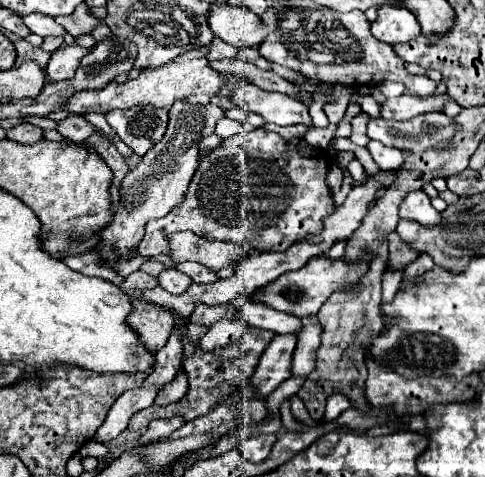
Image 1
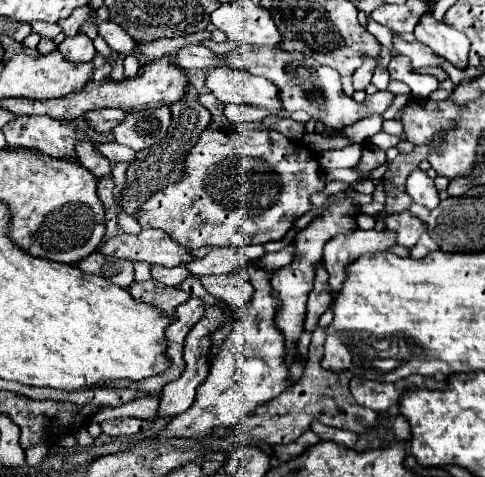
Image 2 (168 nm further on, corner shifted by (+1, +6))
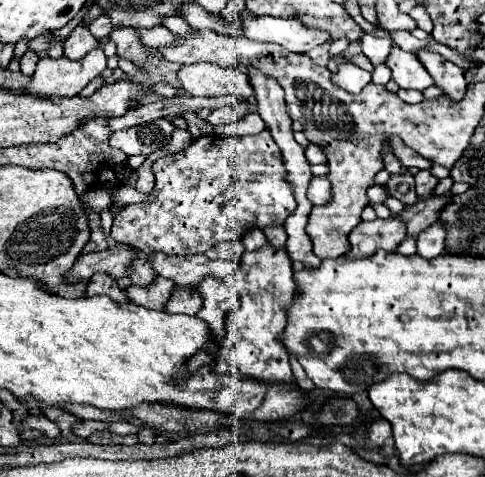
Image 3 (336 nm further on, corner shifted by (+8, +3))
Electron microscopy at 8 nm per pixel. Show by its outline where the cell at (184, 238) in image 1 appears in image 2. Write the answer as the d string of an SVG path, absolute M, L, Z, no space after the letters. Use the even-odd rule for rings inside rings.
M145 229L137 235L121 233L103 243L97 251L133 263L145 261L149 265L163 265L163 267L177 267L193 259L187 249L171 241L171 237L167 237L167 233L159 229Z

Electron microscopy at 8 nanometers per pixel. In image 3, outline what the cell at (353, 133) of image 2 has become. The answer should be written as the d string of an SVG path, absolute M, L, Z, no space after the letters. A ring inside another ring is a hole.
M308 144L308 148L306 148L306 160L310 164L324 164L326 162L326 154L324 154L324 150L320 146Z

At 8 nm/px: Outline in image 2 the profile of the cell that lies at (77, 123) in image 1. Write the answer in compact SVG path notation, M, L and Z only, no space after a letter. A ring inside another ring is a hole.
M99 109L99 111L89 111L85 113L85 119L91 123L91 127L99 133L107 133L111 131L115 125L119 125L123 119L127 117L127 113L123 113L121 109Z

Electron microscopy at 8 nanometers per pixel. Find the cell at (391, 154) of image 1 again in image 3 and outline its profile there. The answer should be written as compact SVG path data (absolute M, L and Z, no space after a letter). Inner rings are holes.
M390 136L390 144L392 144L392 150L394 150L394 154L396 154L396 158L406 166L406 168L412 168L412 166L416 166L416 168L430 168L432 164L426 160L426 158L422 158L418 152L414 152L408 144L404 144L398 136Z

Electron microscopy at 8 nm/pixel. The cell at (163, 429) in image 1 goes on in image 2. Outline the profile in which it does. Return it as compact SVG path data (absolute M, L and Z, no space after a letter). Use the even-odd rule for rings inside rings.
M209 305L205 307L205 317L189 331L189 335L185 337L185 347L183 347L183 359L185 359L185 371L181 373L179 379L167 383L163 387L163 395L161 395L161 403L159 403L159 417L173 417L179 413L185 413L193 401L195 401L195 393L197 387L205 381L207 373L209 373L209 361L207 361L207 353L211 351L211 333L215 329L219 329L219 325L223 325L223 309L211 309Z

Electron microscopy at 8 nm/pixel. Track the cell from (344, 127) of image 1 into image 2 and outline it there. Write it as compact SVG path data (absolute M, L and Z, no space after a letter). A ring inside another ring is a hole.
M363 57L363 63L361 67L353 73L353 85L355 89L365 89L369 83L371 83L371 75L373 75L373 69L375 69L377 61L373 57Z

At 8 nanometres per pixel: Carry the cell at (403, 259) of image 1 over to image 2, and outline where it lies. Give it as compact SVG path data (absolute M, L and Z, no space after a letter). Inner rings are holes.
M391 213L385 219L385 227L393 229L397 233L397 243L405 245L405 247L413 247L419 237L427 231L427 225L423 225L423 221L419 221L419 217L415 217L413 213Z

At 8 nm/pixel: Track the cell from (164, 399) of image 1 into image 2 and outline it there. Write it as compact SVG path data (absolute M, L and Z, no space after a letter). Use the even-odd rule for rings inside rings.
M143 397L143 399L135 399L131 403L125 403L121 407L115 407L115 409L97 411L93 421L101 423L107 419L119 419L119 417L135 417L135 419L143 419L143 421L155 421L157 409L159 409L159 399Z

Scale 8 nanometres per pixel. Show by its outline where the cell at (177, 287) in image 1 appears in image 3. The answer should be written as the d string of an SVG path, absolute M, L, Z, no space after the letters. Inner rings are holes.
M138 258L134 260L134 272L130 274L130 280L138 286L148 286L156 280L156 270L152 268L152 264L146 258Z

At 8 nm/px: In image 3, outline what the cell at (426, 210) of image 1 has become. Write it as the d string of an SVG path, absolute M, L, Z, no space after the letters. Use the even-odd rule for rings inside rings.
M420 170L416 176L416 194L420 200L428 200L428 198L434 198L434 188L438 184L438 180L428 172L428 170Z

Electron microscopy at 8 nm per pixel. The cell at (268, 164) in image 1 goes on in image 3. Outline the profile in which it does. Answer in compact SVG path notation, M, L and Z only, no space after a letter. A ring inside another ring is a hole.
M268 130L258 136L202 136L176 154L168 154L154 162L156 186L146 202L128 204L114 216L110 236L116 242L124 242L140 248L144 254L164 252L168 256L200 254L226 240L242 240L252 228L264 230L266 226L284 224L284 220L296 210L292 184L286 180L286 168Z

